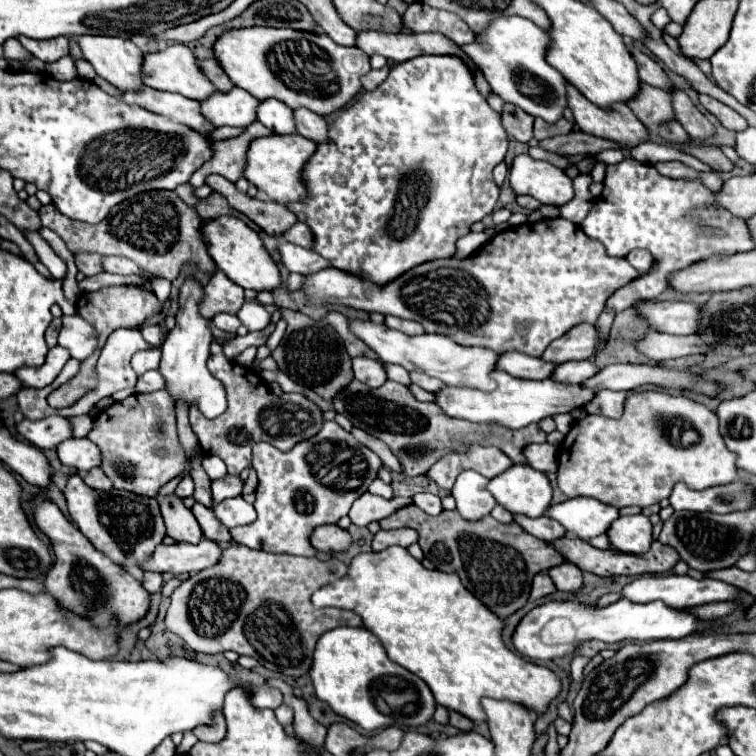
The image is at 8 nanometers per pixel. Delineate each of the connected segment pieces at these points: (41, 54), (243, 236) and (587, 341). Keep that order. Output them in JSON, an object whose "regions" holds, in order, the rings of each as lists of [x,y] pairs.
{"regions":[[[[20,37],[18,41],[22,43],[22,47],[26,51],[30,51],[34,57],[38,57],[44,63],[52,63],[52,61],[58,61],[60,57],[68,55],[68,37],[54,37],[54,39],[46,39],[46,41]]],[[[226,215],[218,219],[206,219],[202,221],[202,235],[208,247],[208,255],[214,259],[218,269],[226,273],[230,281],[244,289],[254,291],[272,291],[280,285],[280,271],[274,259],[268,255],[268,251],[262,247],[262,241],[254,229],[250,229],[244,221],[238,217]]],[[[578,323],[566,335],[548,345],[542,359],[552,363],[566,363],[572,359],[592,359],[600,343],[600,333],[590,323]]]]}

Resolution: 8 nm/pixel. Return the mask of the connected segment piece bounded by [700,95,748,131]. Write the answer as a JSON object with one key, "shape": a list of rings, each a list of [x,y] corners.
{"shape":[[[700,95],[700,103],[730,131],[744,131],[748,127],[746,119],[742,115],[738,115],[734,109],[730,109],[728,105],[708,97],[708,95]]]}

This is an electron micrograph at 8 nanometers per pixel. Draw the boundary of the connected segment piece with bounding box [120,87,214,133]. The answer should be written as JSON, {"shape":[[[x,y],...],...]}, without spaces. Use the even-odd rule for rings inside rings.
{"shape":[[[142,87],[136,91],[122,91],[122,101],[124,103],[132,103],[132,105],[140,105],[152,113],[160,113],[164,117],[176,119],[178,123],[184,123],[196,131],[208,131],[212,133],[212,125],[200,117],[200,103],[188,97],[182,97],[178,93],[166,93],[166,91],[158,91],[152,87]]]}

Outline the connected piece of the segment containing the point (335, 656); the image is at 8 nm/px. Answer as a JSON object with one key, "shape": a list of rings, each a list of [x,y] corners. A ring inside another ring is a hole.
{"shape":[[[338,627],[318,639],[310,679],[320,701],[328,703],[336,715],[366,731],[382,727],[400,727],[404,731],[422,727],[432,719],[436,709],[428,685],[418,675],[390,661],[380,639],[360,627]]]}

